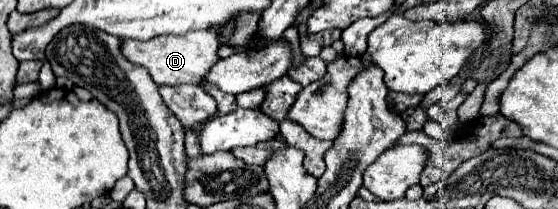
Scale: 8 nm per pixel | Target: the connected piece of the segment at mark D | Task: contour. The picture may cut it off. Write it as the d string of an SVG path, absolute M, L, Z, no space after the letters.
M198 30L196 34L184 34L184 36L160 36L152 38L148 42L136 42L136 40L124 40L122 42L122 54L140 66L146 66L152 80L156 84L204 84L204 78L208 70L220 60L218 48L222 46L216 38L218 34L214 30Z

